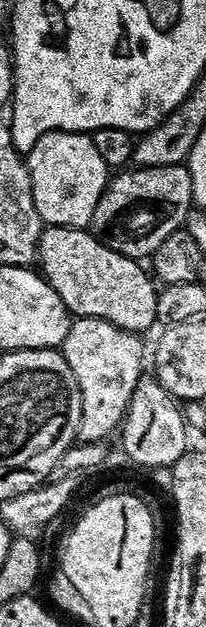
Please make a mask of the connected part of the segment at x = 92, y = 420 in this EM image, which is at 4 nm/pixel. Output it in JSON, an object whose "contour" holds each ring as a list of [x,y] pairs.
{"contour":[[[75,318],[60,348],[82,390],[81,438],[88,443],[109,440],[109,435],[123,426],[133,394],[144,378],[142,343],[133,331],[122,331],[103,319]]]}

